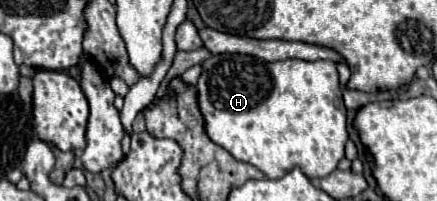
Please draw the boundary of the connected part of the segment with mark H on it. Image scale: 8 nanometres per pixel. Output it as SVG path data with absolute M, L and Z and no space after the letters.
M218 54L202 62L204 70L196 84L198 102L206 118L206 134L212 142L228 150L236 160L248 162L262 170L266 178L282 178L292 168L300 168L310 180L324 178L336 170L344 158L344 146L348 140L346 130L346 106L338 84L336 64L330 60L282 60L264 62L244 54Z

